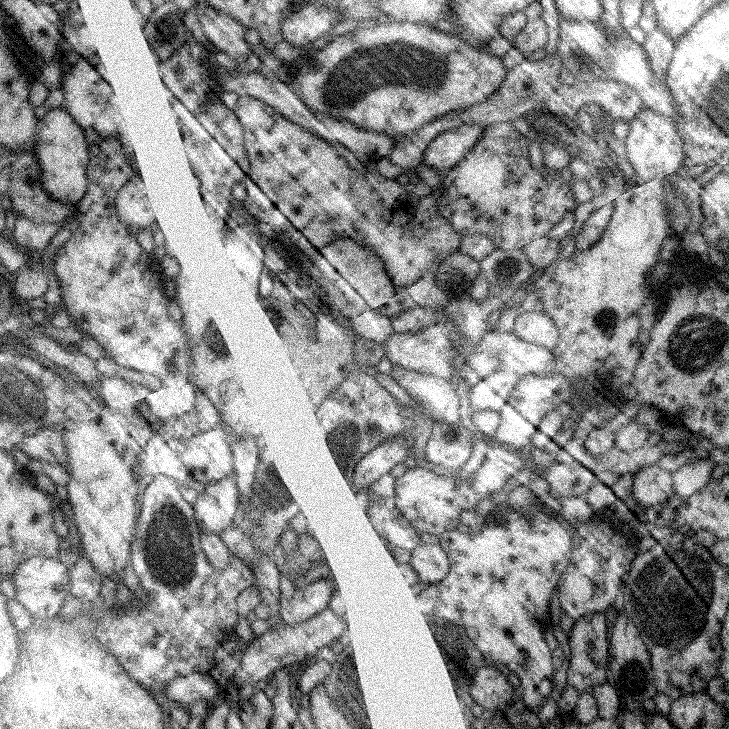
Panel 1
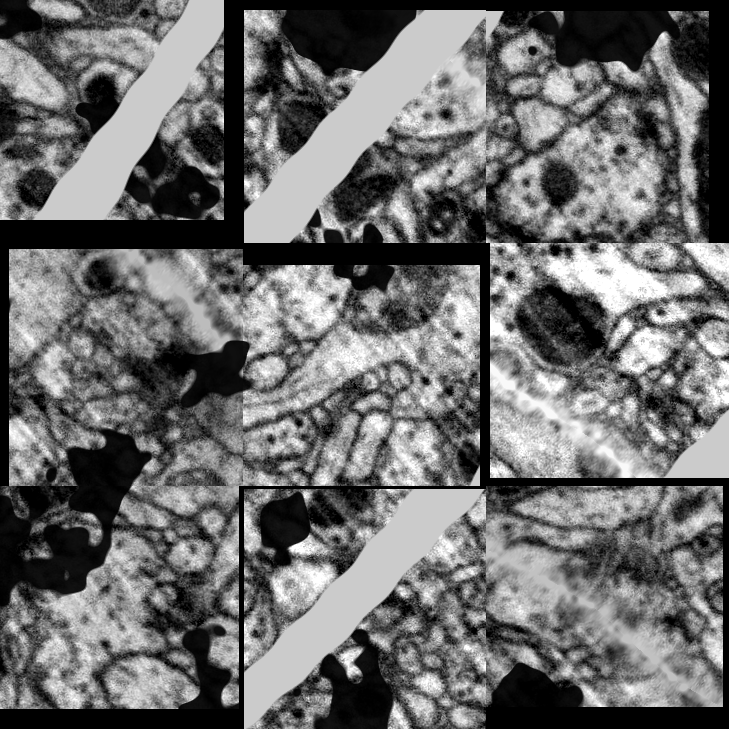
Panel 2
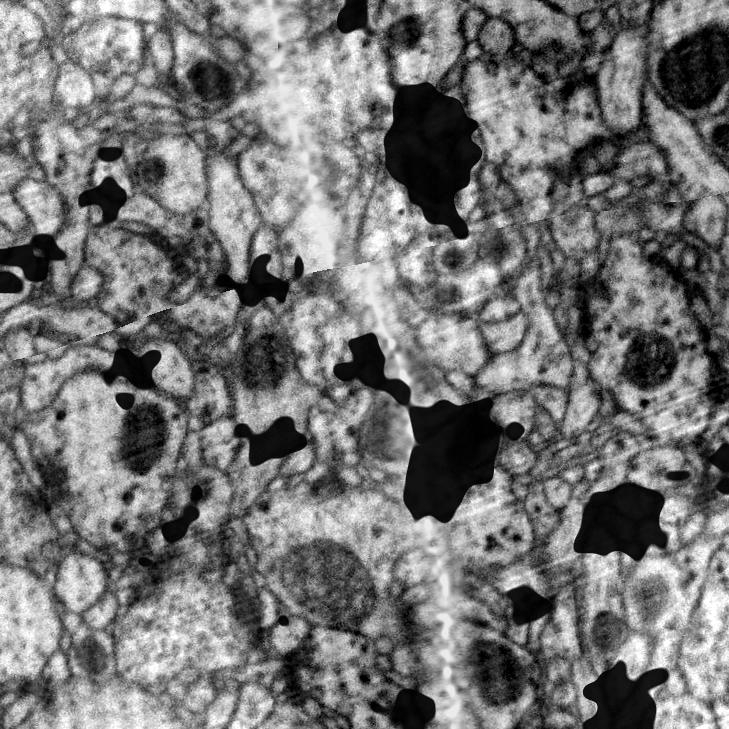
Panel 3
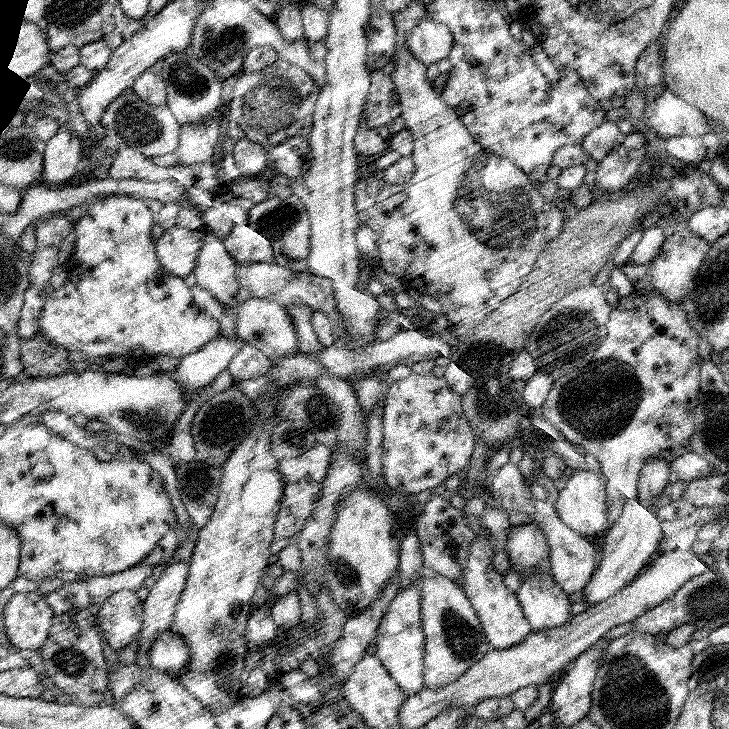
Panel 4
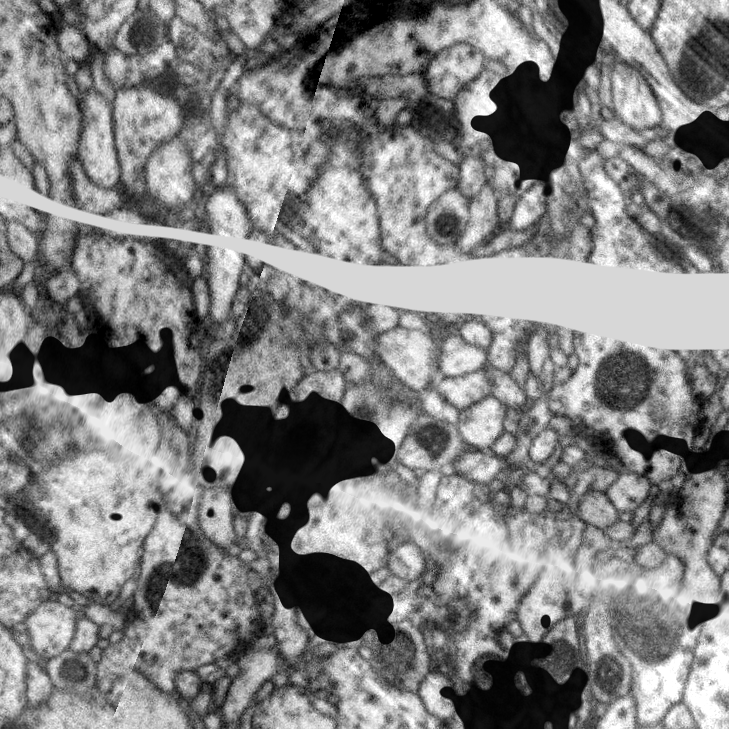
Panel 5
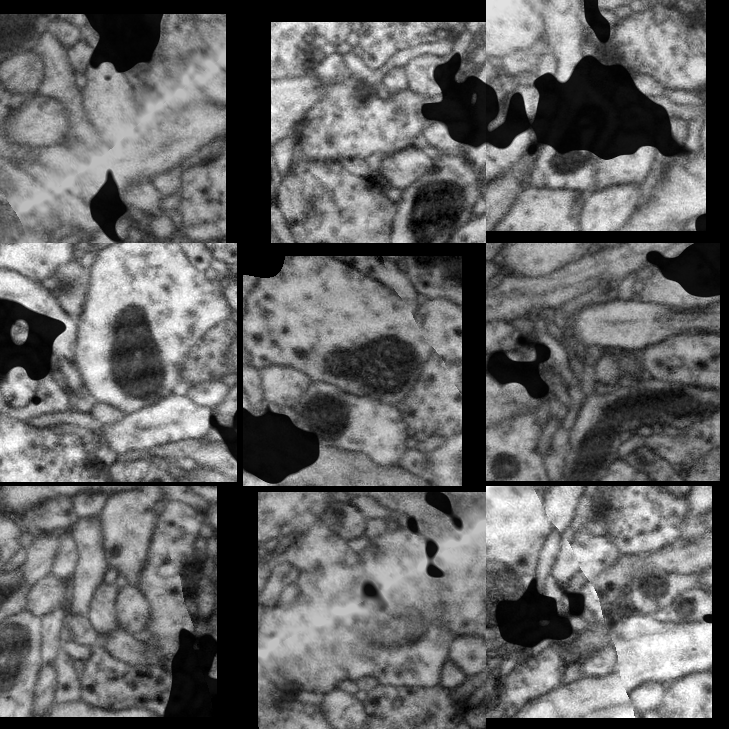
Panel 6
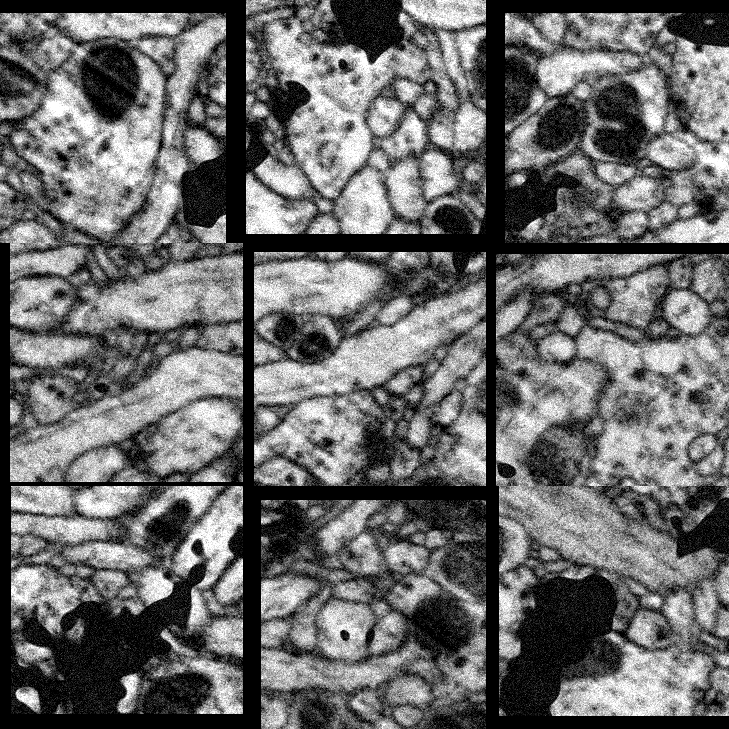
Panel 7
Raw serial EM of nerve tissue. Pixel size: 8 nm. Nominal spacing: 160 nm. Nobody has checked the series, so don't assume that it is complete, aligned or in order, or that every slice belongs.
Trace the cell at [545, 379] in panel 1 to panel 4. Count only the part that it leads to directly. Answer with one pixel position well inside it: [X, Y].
[249, 241]

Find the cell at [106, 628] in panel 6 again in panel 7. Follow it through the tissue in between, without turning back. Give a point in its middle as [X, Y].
[410, 138]

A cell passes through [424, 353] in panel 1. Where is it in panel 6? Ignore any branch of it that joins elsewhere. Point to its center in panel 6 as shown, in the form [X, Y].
[127, 520]

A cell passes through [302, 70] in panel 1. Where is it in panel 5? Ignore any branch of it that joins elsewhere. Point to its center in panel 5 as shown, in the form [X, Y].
[376, 24]

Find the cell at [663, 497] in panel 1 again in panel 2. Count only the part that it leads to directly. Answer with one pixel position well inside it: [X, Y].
[175, 123]

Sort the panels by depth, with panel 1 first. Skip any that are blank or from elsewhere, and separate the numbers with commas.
1, 5, 3, 2, 4, 7, 6

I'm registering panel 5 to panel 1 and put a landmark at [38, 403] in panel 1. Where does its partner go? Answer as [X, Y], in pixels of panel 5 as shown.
[70, 460]

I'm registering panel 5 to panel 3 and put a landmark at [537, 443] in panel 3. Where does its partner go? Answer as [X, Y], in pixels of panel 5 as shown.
[514, 454]

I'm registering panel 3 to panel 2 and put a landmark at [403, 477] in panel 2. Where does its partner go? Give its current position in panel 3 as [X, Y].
[504, 519]

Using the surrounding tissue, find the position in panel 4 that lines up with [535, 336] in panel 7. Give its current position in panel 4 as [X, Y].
[382, 192]

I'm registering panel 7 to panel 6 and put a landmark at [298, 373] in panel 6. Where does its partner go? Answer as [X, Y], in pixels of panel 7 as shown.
[638, 645]

